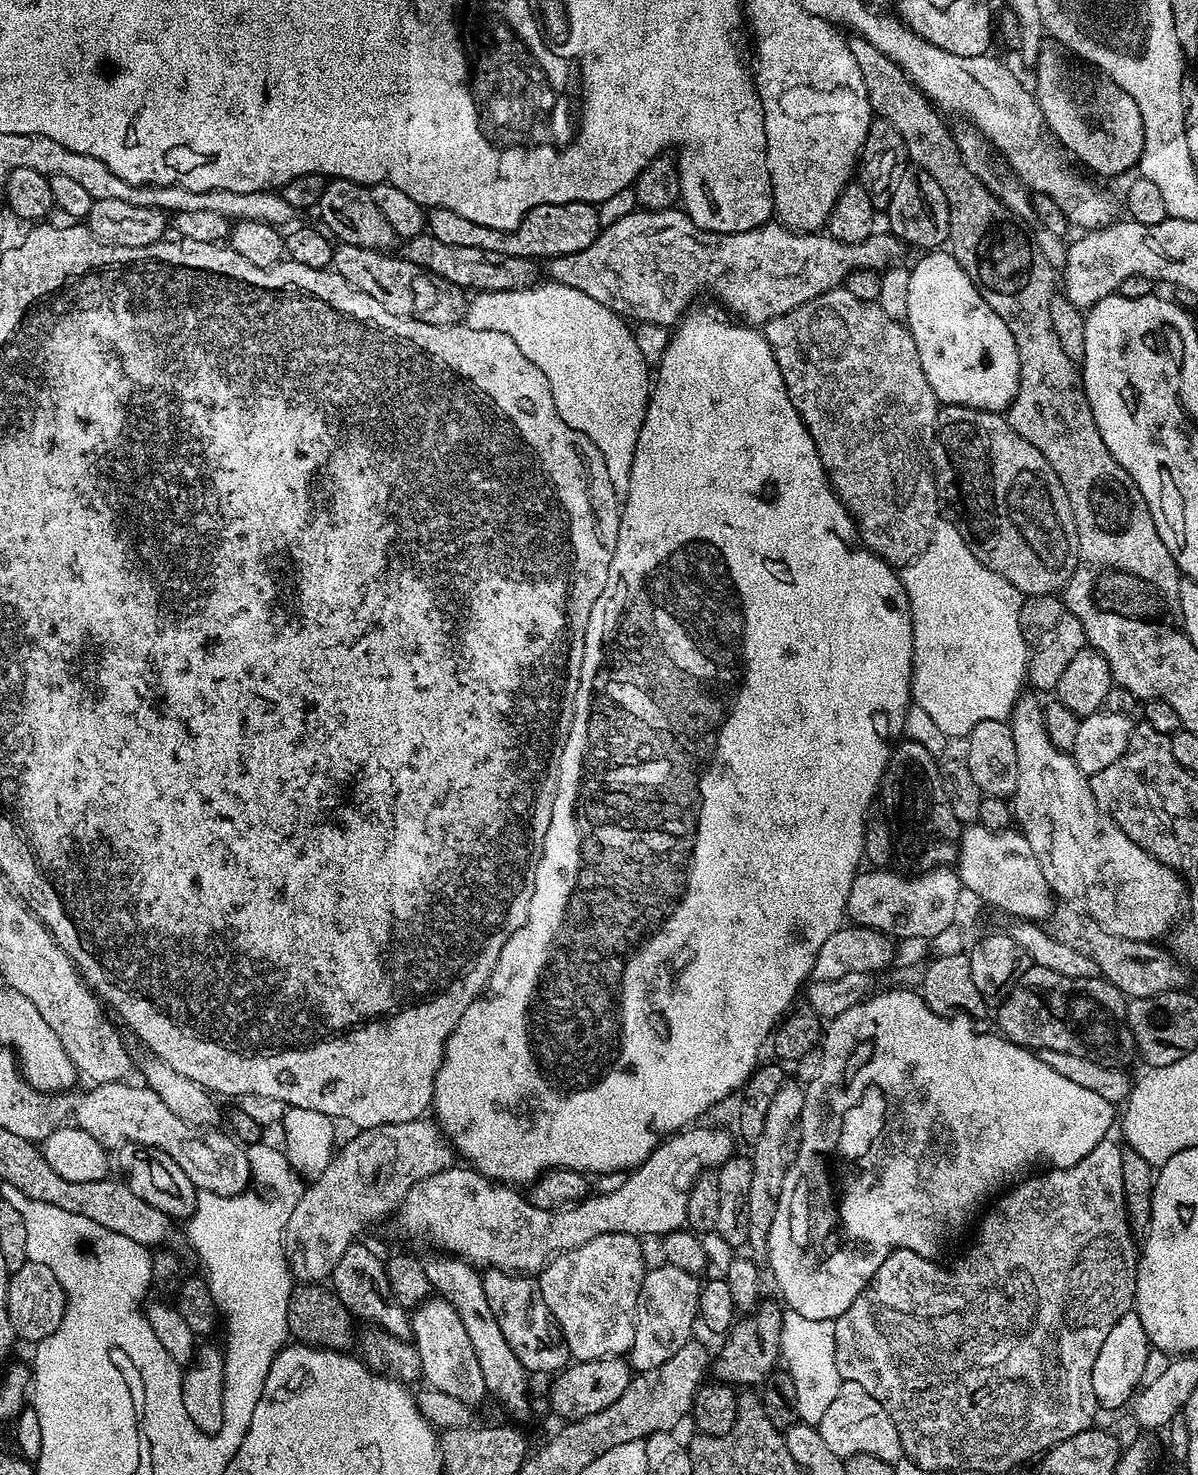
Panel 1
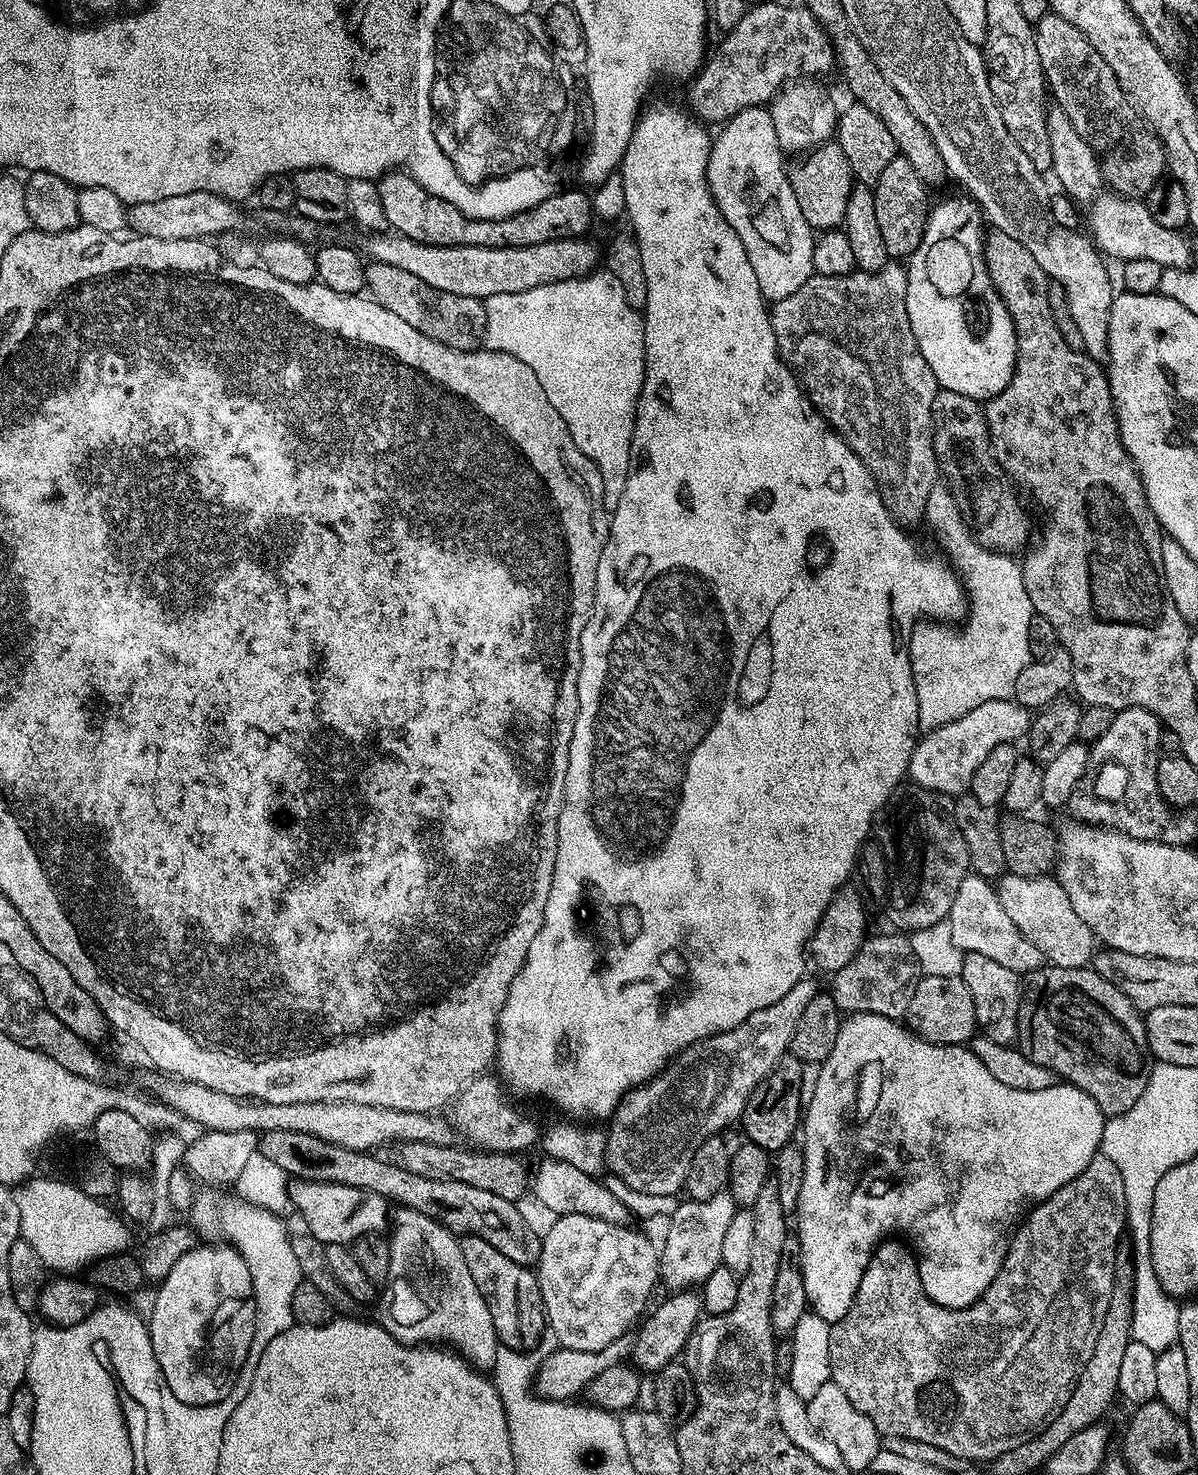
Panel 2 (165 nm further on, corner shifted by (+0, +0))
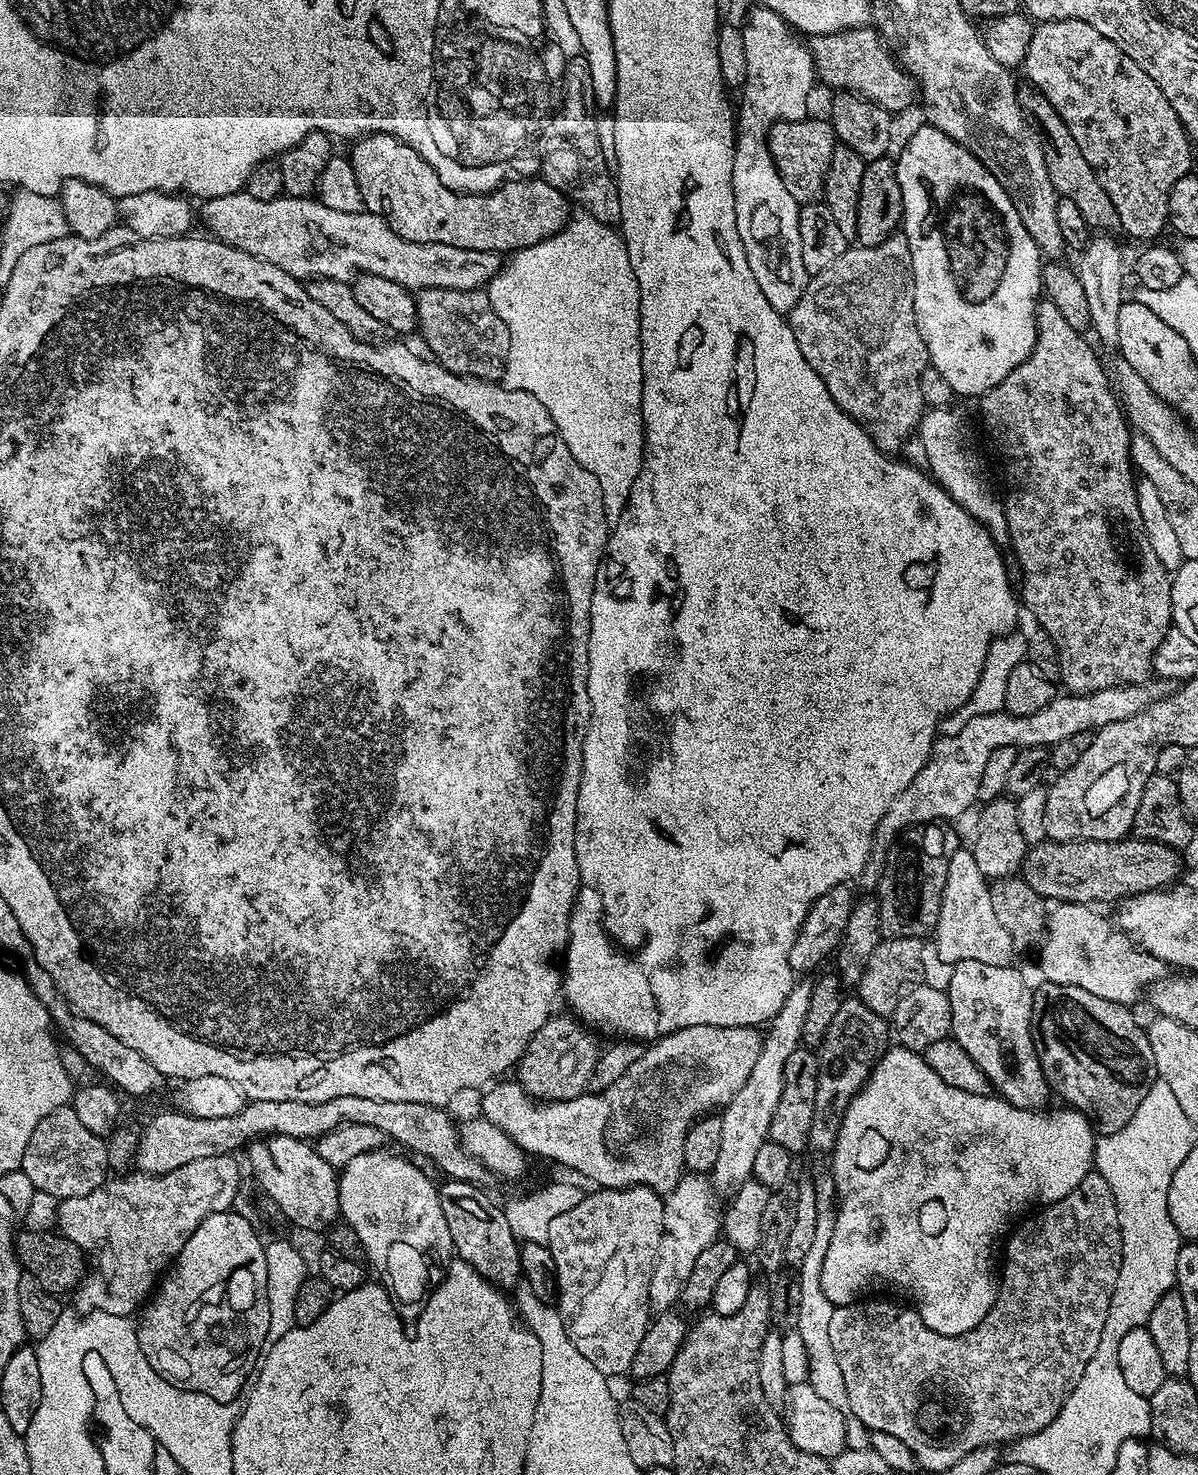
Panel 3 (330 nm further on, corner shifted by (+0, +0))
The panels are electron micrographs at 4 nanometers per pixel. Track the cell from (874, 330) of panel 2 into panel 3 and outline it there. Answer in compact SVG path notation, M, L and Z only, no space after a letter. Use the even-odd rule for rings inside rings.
M893 234L878 246L849 247L826 270L815 273L809 279L802 298L787 313L802 358L810 362L814 374L826 382L830 398L854 422L858 422L870 434L870 438L883 452L896 454L908 439L917 435L920 417L926 411L922 398L922 370L930 367L926 342L918 330L914 314L914 282L910 246L903 234Z

